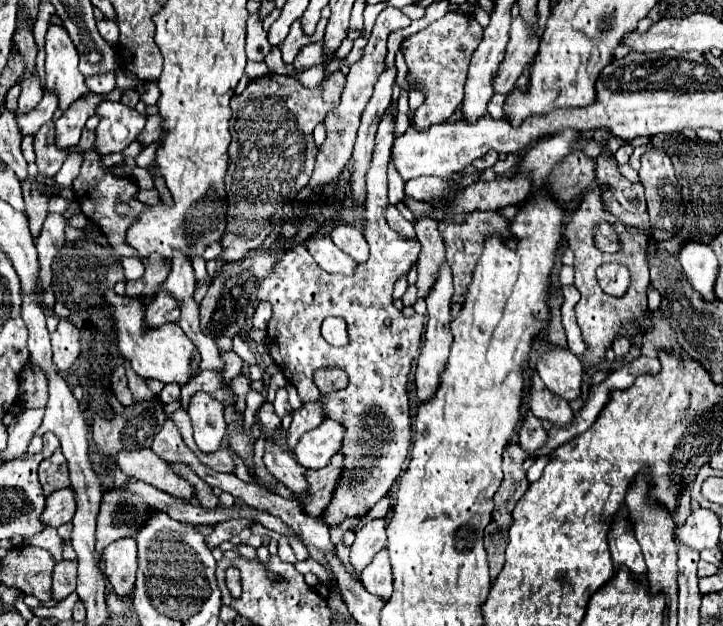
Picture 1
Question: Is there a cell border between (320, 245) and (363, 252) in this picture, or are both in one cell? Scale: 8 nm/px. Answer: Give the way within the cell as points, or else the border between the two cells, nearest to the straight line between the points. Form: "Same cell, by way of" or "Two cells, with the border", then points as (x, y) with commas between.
Two cells, with the border (328, 232), (330, 239), (345, 254), (347, 254), (347, 256), (350, 256), (356, 263), (358, 263)

